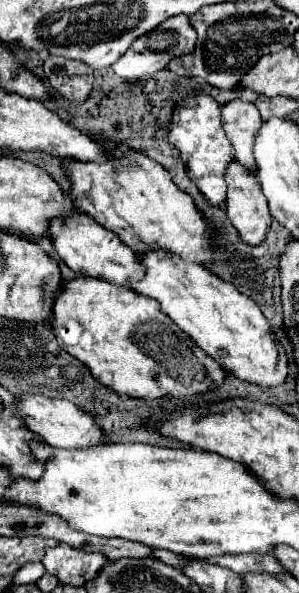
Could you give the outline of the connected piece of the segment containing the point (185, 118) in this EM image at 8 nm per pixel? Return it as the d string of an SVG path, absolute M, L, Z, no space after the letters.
M205 92L185 98L173 114L173 122L169 126L169 140L181 152L181 158L187 166L189 178L197 184L199 192L211 206L221 206L225 202L225 170L235 160L233 146L225 136L221 126L221 108L219 104Z

